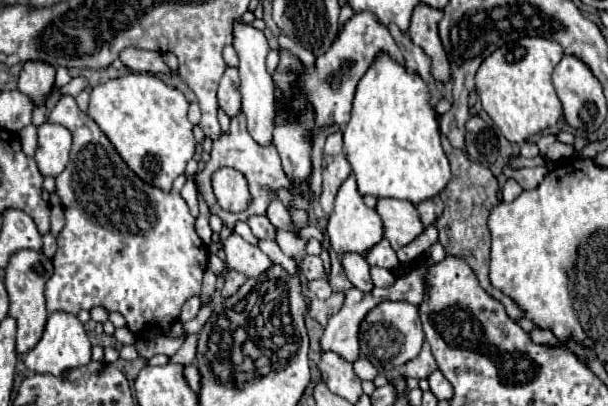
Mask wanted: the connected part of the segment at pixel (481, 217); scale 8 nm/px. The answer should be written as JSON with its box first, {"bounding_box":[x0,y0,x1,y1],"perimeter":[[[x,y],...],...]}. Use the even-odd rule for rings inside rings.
{"bounding_box":[435,134,525,320],"perimeter":[[[441,134],[441,144],[443,144],[443,150],[451,162],[451,172],[453,172],[453,178],[451,182],[447,184],[447,196],[445,196],[445,190],[439,194],[443,204],[445,204],[445,198],[447,198],[447,216],[445,212],[441,214],[441,218],[437,218],[435,226],[439,230],[439,244],[445,248],[447,256],[457,256],[457,258],[463,258],[471,268],[473,272],[477,274],[477,280],[479,284],[493,296],[497,298],[499,302],[503,302],[509,318],[513,320],[521,320],[525,314],[523,310],[509,298],[505,296],[501,290],[493,288],[491,282],[489,282],[489,250],[491,250],[491,234],[489,234],[489,228],[487,228],[487,218],[489,218],[489,212],[499,204],[499,184],[497,184],[497,178],[491,174],[491,170],[487,166],[481,166],[477,162],[471,162],[467,158],[467,154],[455,150],[449,140]]]}

